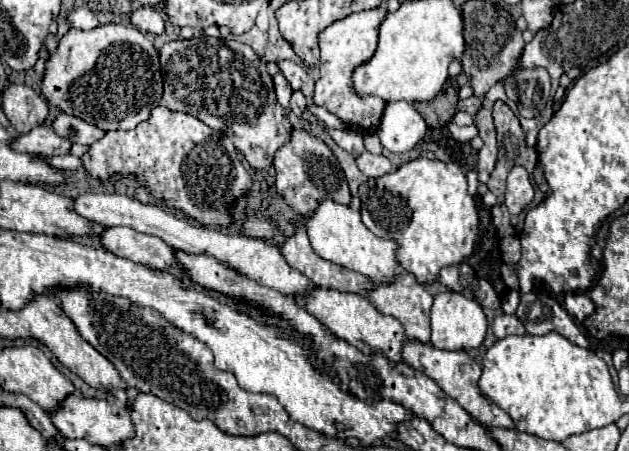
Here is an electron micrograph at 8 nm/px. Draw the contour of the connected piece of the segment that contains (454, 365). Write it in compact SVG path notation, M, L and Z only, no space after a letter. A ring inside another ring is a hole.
M405 340L403 360L411 368L415 368L415 370L427 374L431 380L435 380L435 384L447 396L451 396L463 410L467 410L469 416L475 418L479 424L497 426L497 428L513 428L513 420L507 416L507 412L503 412L499 406L495 406L489 398L485 398L481 394L481 390L477 386L477 380L481 376L481 366L473 358L469 358L463 350L459 350L459 352L439 350L439 348L431 348L431 344L423 344L417 340Z

